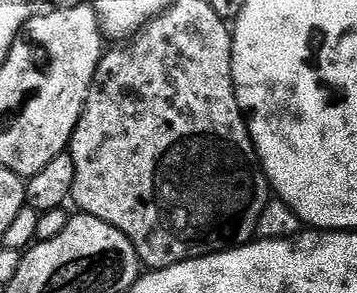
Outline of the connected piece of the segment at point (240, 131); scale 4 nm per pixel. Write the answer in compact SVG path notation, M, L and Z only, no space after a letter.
M152 17L152 18L151 18L151 19L150 19L150 21L148 21L148 22L147 22L147 23L146 23L146 24L145 24L145 26L144 26L144 27L142 27L142 29L140 29L140 31L138 31L138 33L134 33L134 34L133 34L133 36L132 36L132 37L130 37L130 38L128 38L128 40L126 40L126 41L125 41L125 42L124 42L124 43L117 43L117 44L114 44L114 45L117 45L117 46L115 46L115 47L114 47L114 49L111 49L111 50L109 50L109 48L108 48L108 49L107 49L107 50L106 50L106 51L105 51L105 52L102 52L102 54L101 54L101 62L100 62L100 63L99 63L99 67L98 67L98 68L97 68L97 70L96 70L96 71L95 71L95 75L94 75L94 76L93 76L93 86L92 86L92 87L90 87L90 89L89 89L89 97L88 97L88 99L86 99L86 101L85 101L85 106L84 106L84 107L83 107L83 111L82 111L82 112L81 112L81 118L80 118L80 119L79 119L79 123L78 123L78 124L77 124L77 126L76 126L76 127L75 127L75 131L74 131L74 132L73 132L73 138L72 138L72 139L70 139L70 141L69 141L69 147L68 147L68 150L67 150L67 152L69 152L69 154L70 154L70 155L71 155L71 159L72 159L72 160L73 160L73 162L74 162L74 163L75 163L75 183L74 183L74 184L73 184L73 196L72 196L72 198L71 198L71 201L72 201L72 204L74 204L74 203L75 203L75 204L77 204L77 205L78 205L78 206L77 206L77 207L76 207L76 208L77 208L77 209L78 209L78 210L80 210L80 212L82 212L82 213L86 213L86 214L87 214L87 215L91 215L91 216L92 216L92 217L94 217L94 218L95 218L95 219L103 219L103 223L111 223L111 227L115 227L115 228L116 228L116 229L118 229L118 230L119 230L119 231L123 231L123 235L127 235L127 239L129 239L129 240L130 240L130 241L131 241L131 243L132 243L132 244L133 244L133 246L134 246L134 247L135 247L135 251L136 251L136 252L137 252L137 254L138 254L138 255L139 255L139 259L140 259L140 260L141 260L141 263L142 263L142 266L144 266L144 268L145 268L145 269L146 269L146 270L149 270L149 271L152 271L152 270L154 270L154 269L166 269L166 268L167 268L167 267L171 267L171 266L172 266L172 265L178 265L178 264L179 264L179 263L183 263L183 262L184 262L184 261L190 261L190 260L191 260L191 259L195 259L195 258L196 258L196 257L206 257L206 256L207 256L207 255L211 255L211 254L212 254L212 253L225 253L225 252L227 252L227 251L228 251L228 250L229 250L229 249L238 249L238 248L239 248L239 247L240 247L240 246L241 246L241 245L248 245L248 244L249 244L249 242L250 242L250 241L252 241L252 240L254 240L254 237L255 237L255 234L256 234L256 231L257 231L257 224L258 224L258 223L259 223L259 215L263 215L263 207L267 207L267 203L268 203L268 202L269 202L269 201L270 201L270 200L271 200L271 186L270 186L270 183L269 183L269 180L267 180L267 178L265 178L265 171L264 171L264 169L262 169L262 167L261 167L261 163L260 163L260 161L258 161L258 160L257 160L257 148L255 148L255 147L254 147L254 145L253 145L253 136L252 136L252 135L251 135L251 134L249 134L249 123L248 123L248 120L247 120L247 118L246 118L246 116L245 116L245 111L244 111L244 109L242 109L242 108L241 108L241 104L240 104L240 103L239 103L239 99L238 99L238 98L237 98L237 92L236 92L236 91L235 91L235 83L234 83L234 82L233 82L233 30L232 30L232 28L231 28L231 27L195 27L195 35L193 35L193 33L189 33L189 31L183 31L183 27L179 27L179 29L177 29L177 27L159 27L159 18L158 18L158 17Z

